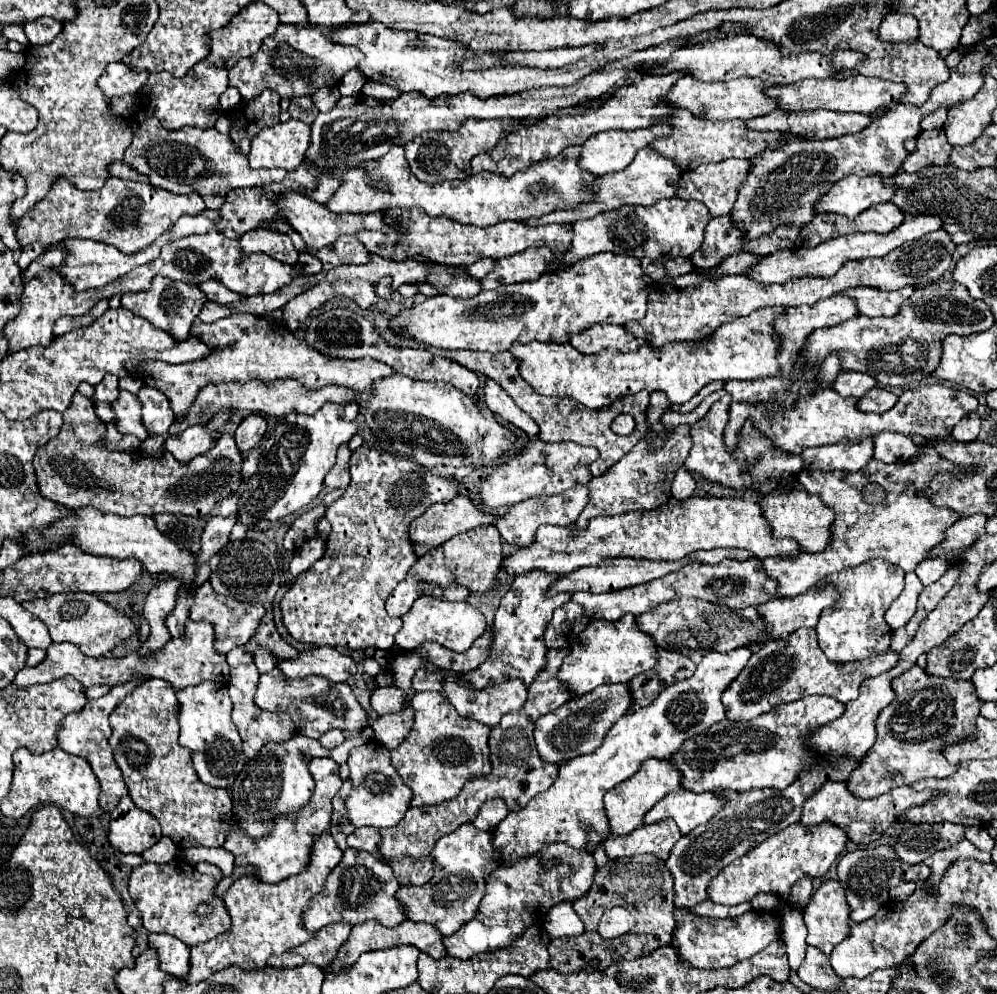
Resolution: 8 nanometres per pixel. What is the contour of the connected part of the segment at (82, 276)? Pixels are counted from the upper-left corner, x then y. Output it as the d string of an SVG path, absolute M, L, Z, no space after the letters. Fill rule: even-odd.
M67 238L63 242L67 254L63 262L55 268L63 280L67 280L77 292L89 290L89 288L103 288L105 284L117 280L119 276L127 274L131 268L135 268L135 256L125 256L119 250L113 250L113 246L105 246L103 242L89 242L81 238Z

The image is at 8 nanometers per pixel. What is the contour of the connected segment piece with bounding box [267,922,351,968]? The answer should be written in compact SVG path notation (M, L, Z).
M345 922L343 924L325 926L311 940L307 940L305 944L287 950L281 956L269 958L267 966L293 968L293 966L301 966L301 964L311 962L311 964L321 968L321 966L325 966L325 962L333 960L333 954L337 954L339 946L349 936L349 930L351 930L351 926L345 924Z

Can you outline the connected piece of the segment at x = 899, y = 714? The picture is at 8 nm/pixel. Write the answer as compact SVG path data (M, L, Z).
M913 666L905 670L901 676L891 680L891 686L895 690L895 700L881 710L877 716L877 738L871 746L869 754L863 758L863 762L853 770L849 780L845 782L847 788L859 796L859 798L873 798L889 792L897 786L911 786L923 778L947 778L953 774L955 766L949 766L945 758L941 758L941 746L945 742L957 742L957 738L963 738L965 734L973 732L975 718L979 716L981 700L973 694L971 680L949 680L941 676L929 676L921 666Z

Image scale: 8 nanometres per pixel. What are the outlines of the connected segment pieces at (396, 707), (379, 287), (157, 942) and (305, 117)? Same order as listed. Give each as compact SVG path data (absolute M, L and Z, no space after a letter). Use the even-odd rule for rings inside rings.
M395 686L375 688L371 694L371 708L379 716L401 712L405 706L407 706L407 694L401 688L395 688Z
M381 278L381 280L375 284L375 290L377 290L377 296L379 296L379 298L383 298L383 300L391 300L391 298L393 298L391 282L393 282L393 278Z
M149 934L149 946L157 952L159 968L167 974L185 976L189 970L189 946L171 934Z
M301 96L301 98L293 98L291 106L289 106L289 114L295 120L301 120L305 124L311 124L315 120L315 116L319 114L317 106L313 104L311 96Z

